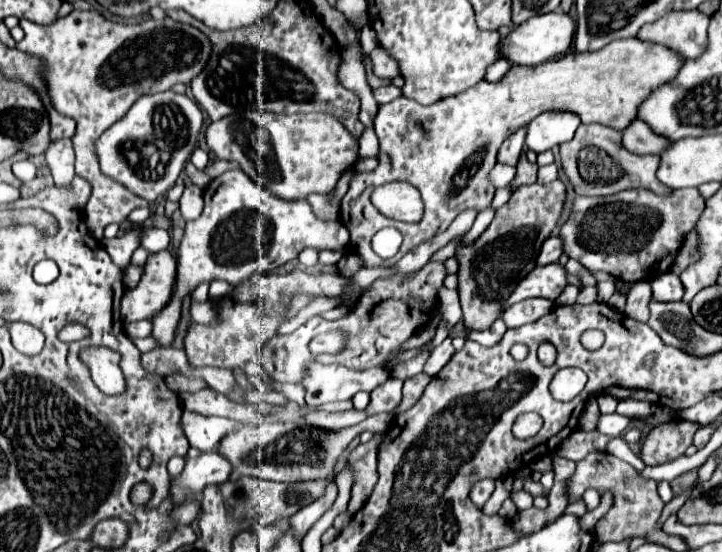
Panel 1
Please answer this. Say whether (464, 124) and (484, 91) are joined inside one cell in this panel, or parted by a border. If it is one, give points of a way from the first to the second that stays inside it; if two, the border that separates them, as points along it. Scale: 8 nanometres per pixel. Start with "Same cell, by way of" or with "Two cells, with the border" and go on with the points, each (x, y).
Same cell, by way of (470, 108)

